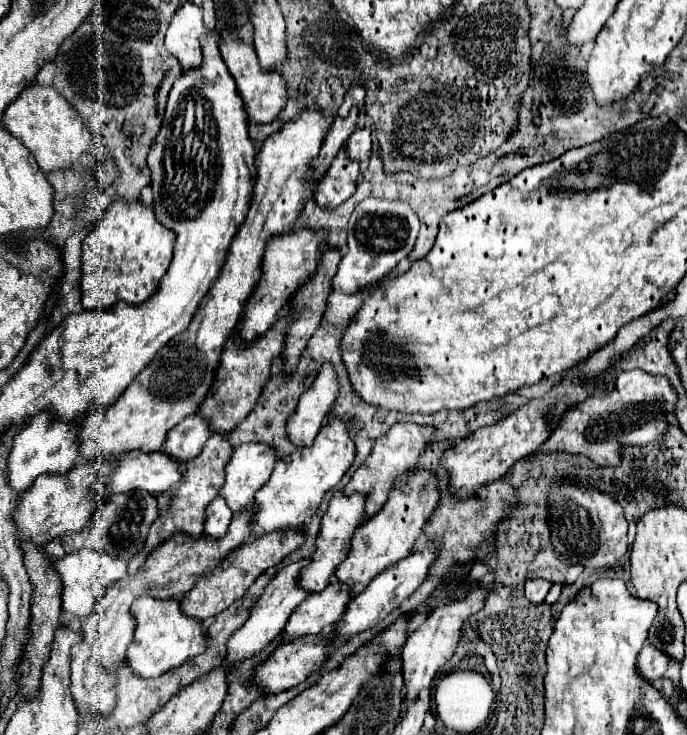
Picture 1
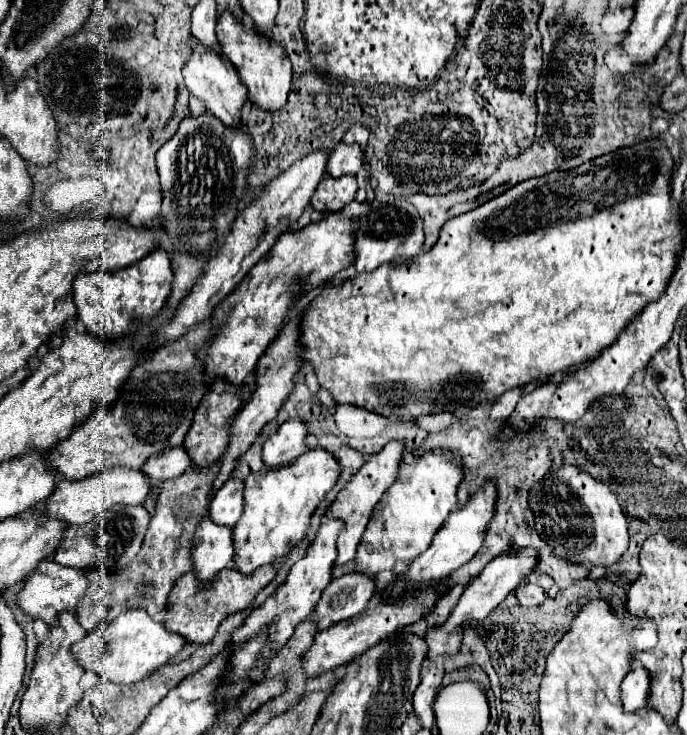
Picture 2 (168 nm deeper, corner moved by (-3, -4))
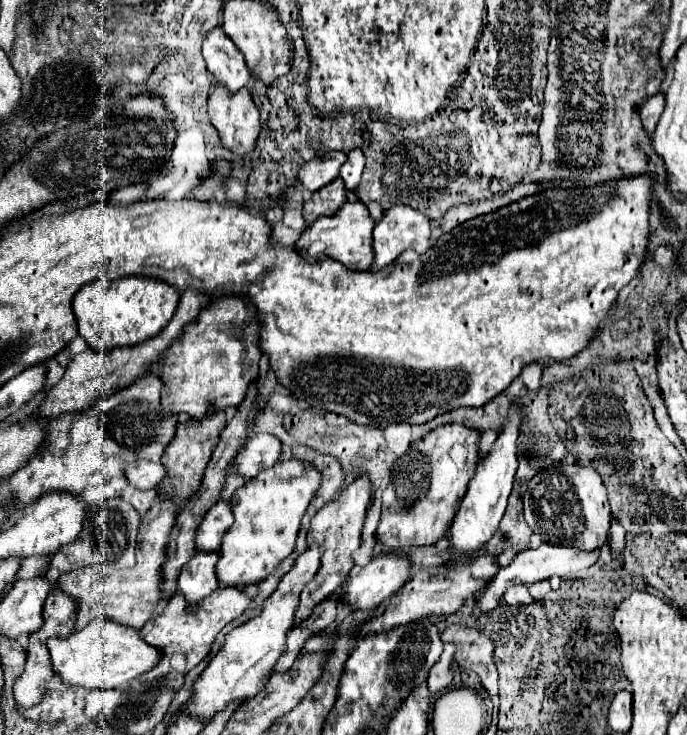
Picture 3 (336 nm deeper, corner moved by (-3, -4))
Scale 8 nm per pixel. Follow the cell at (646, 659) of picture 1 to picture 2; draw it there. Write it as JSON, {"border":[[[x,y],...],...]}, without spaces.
{"border":[[[635,665],[635,669],[625,677],[621,685],[621,699],[627,711],[637,711],[645,707],[649,699],[649,677],[651,675],[647,675],[647,669],[643,669],[641,665]]]}

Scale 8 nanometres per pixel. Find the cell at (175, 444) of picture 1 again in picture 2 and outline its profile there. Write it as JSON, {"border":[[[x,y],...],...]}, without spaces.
{"border":[[[177,445],[175,449],[163,449],[163,453],[157,453],[155,459],[149,457],[147,463],[143,465],[143,471],[153,479],[153,483],[179,477],[185,469],[189,469],[191,457],[183,449],[183,445]]]}

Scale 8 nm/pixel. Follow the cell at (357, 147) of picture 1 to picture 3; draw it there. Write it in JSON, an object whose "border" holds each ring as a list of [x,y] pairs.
{"border":[[[341,151],[327,153],[327,155],[323,155],[323,159],[321,157],[311,159],[299,167],[297,181],[301,183],[301,187],[305,187],[309,191],[317,191],[339,177],[339,169],[345,163],[345,159],[347,157]]]}

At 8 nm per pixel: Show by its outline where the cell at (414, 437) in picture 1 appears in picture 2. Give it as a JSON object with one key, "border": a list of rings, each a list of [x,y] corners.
{"border":[[[389,441],[379,453],[373,453],[365,465],[351,477],[351,481],[347,483],[347,487],[337,495],[337,499],[331,503],[331,507],[327,509],[325,515],[333,515],[339,517],[347,523],[345,529],[337,538],[337,549],[339,549],[339,557],[337,557],[337,565],[343,565],[347,561],[351,561],[355,557],[359,539],[369,523],[369,517],[373,513],[373,507],[379,503],[379,499],[383,497],[383,493],[391,487],[391,483],[397,479],[399,467],[401,467],[401,459],[403,459],[403,451],[405,451],[405,443],[403,441]]]}

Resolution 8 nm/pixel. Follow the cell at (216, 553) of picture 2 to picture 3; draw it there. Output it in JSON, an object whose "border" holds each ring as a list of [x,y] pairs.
{"border":[[[197,551],[187,561],[187,565],[183,565],[177,585],[189,605],[203,601],[207,595],[211,595],[219,587],[219,581],[215,577],[217,559],[219,559],[217,553],[199,553]]]}

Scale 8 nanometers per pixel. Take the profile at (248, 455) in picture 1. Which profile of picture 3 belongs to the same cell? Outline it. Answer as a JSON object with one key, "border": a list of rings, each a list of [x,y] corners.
{"border":[[[219,501],[213,505],[207,515],[203,517],[197,535],[195,535],[195,549],[199,551],[219,551],[223,531],[227,531],[233,523],[233,513],[229,503]]]}

